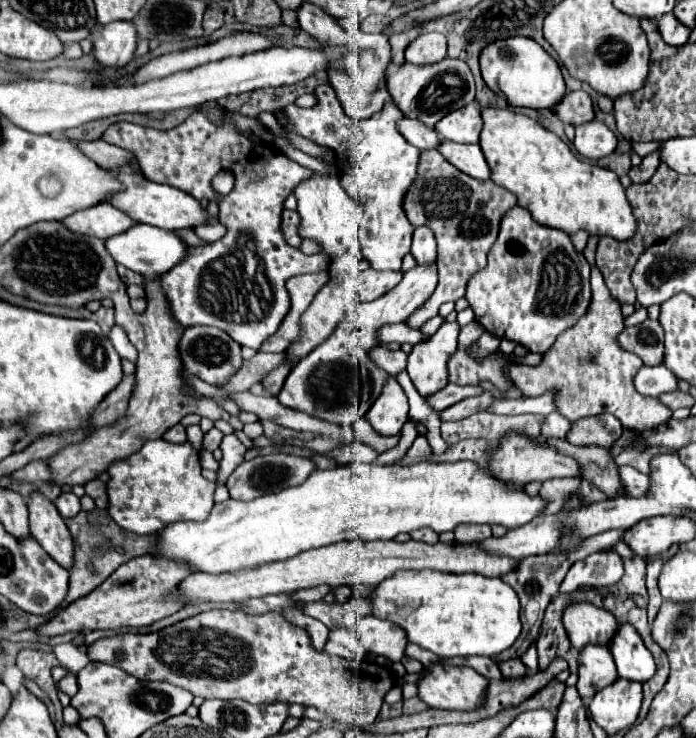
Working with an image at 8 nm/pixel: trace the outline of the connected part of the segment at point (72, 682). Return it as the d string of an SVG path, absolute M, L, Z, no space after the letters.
M67 673L59 683L57 683L57 687L61 689L61 691L65 691L69 697L73 697L75 693L77 693L77 679L75 679L75 675L73 673Z

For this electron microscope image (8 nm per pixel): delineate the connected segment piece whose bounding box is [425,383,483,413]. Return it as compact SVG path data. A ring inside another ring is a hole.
M449 383L449 385L445 385L443 389L435 391L433 395L425 397L425 401L429 403L429 407L431 407L433 411L441 413L441 411L447 409L449 405L453 405L453 403L465 399L465 397L473 397L473 395L477 395L477 393L481 393L481 391L483 391L481 387L461 387L461 385Z

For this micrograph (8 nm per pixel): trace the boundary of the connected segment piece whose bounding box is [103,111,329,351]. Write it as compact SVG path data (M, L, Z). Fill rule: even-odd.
M203 111L191 113L181 125L167 131L119 121L109 125L109 129L103 133L103 141L133 151L141 163L145 177L157 183L173 185L193 195L197 201L207 199L219 205L219 223L225 225L227 229L225 237L209 245L189 247L183 261L163 275L163 291L171 301L173 315L177 317L177 321L181 321L183 327L193 327L193 325L217 327L223 329L227 335L231 335L239 345L247 345L259 351L263 341L277 331L281 317L285 317L285 313L289 311L289 293L285 289L285 281L299 273L325 271L329 267L329 257L325 253L305 255L299 247L291 247L281 231L283 203L291 193L293 185L309 177L311 171L291 161L279 151L277 157L269 157L269 159L257 157L257 145L237 129L233 117L225 115L219 123L215 123ZM221 171L229 171L235 177L235 187L227 195L217 193L211 185L213 177Z

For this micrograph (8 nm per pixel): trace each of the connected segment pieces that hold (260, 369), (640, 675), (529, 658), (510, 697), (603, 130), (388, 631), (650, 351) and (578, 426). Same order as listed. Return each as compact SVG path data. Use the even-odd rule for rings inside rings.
M259 351L253 359L243 363L243 367L235 373L235 377L227 385L223 385L223 389L249 391L249 387L253 383L261 383L263 377L267 377L267 373L281 367L283 363L287 363L287 353L263 353L263 351Z
M621 625L609 649L617 663L617 671L623 679L645 683L655 675L655 659L633 627Z
M533 641L531 647L529 647L529 649L523 653L523 657L521 657L529 671L537 671L537 669L539 669L539 667L537 667L537 647L535 647L535 643L537 643L537 641Z
M555 657L547 669L539 669L533 675L525 675L519 679L489 681L489 701L485 703L485 709L481 709L481 713L465 713L465 721L481 721L497 713L497 709L503 709L503 705L519 705L521 701L525 701L525 697L531 697L537 689L545 687L545 683L549 683L565 667L565 659Z
M589 121L575 129L577 129L577 135L575 135L573 145L583 157L601 159L601 157L611 155L617 147L615 133L601 121Z
M363 617L357 623L357 637L365 651L385 655L391 661L401 661L407 647L407 633L393 625L391 621L381 621L377 617Z
M651 319L637 327L623 329L617 335L617 343L621 349L637 355L643 365L659 365L663 361L663 329Z
M595 415L575 421L567 441L573 445L599 445L609 449L621 437L621 433L623 427L613 415Z

